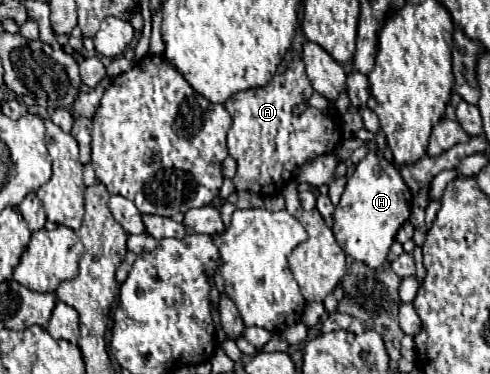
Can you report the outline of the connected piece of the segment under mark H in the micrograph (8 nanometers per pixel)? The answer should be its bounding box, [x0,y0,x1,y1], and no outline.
[333,153,411,267]

